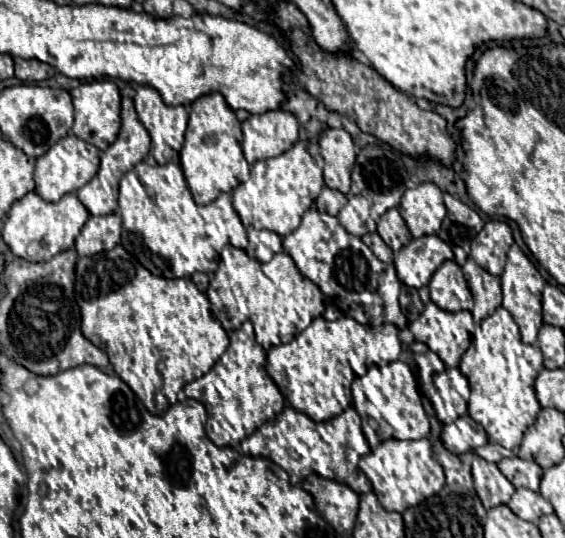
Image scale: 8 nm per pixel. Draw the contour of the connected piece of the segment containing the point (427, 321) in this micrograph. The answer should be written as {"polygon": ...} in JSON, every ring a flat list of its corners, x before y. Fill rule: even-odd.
{"polygon":[[427,302,419,318,409,322,415,340,427,344,449,368,459,364,461,354,469,348,475,327,469,311,447,312,433,302]]}

